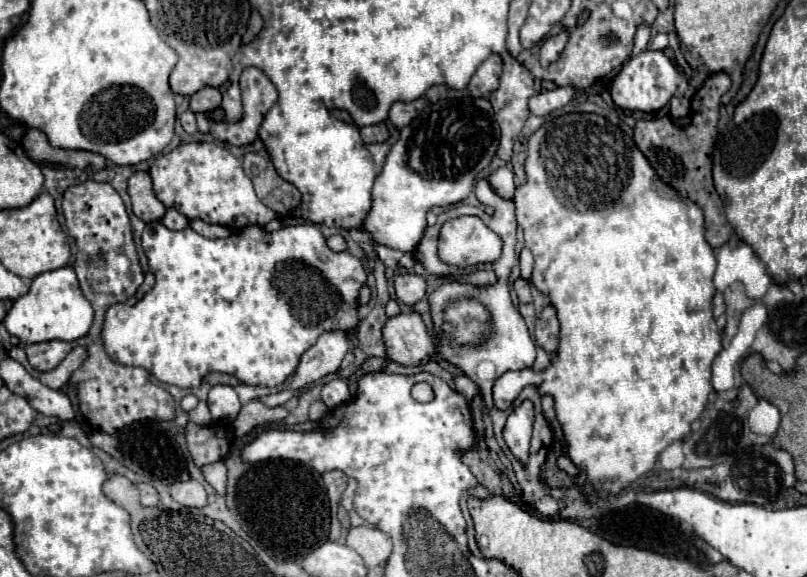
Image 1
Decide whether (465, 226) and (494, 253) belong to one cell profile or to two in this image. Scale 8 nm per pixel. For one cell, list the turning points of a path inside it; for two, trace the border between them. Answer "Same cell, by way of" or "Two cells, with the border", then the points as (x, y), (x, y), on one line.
Same cell, by way of (462, 232), (466, 246)

